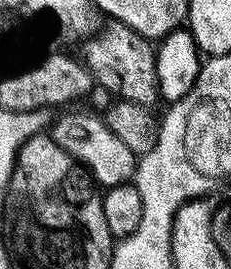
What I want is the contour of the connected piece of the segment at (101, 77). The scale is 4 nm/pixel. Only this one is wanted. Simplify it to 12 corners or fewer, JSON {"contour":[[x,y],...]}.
{"contour":[[117,21],[81,44],[95,84],[159,102],[156,47]]}

